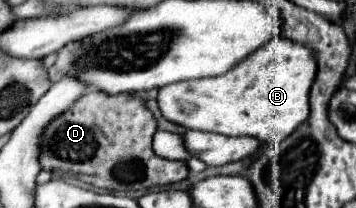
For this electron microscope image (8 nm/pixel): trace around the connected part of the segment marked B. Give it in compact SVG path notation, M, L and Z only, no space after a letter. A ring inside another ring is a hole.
M285 38L271 40L227 74L201 80L183 80L159 90L163 116L191 130L225 136L253 136L277 144L309 118L309 92L317 74L315 50Z

